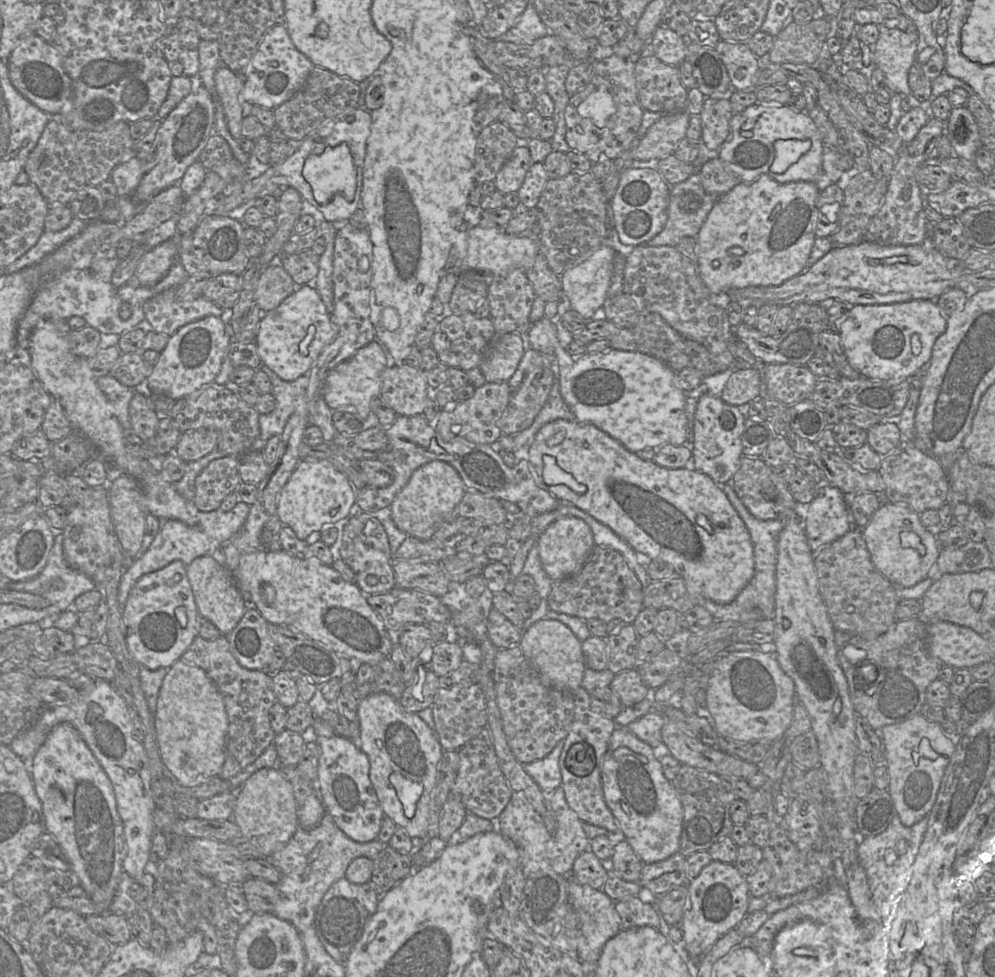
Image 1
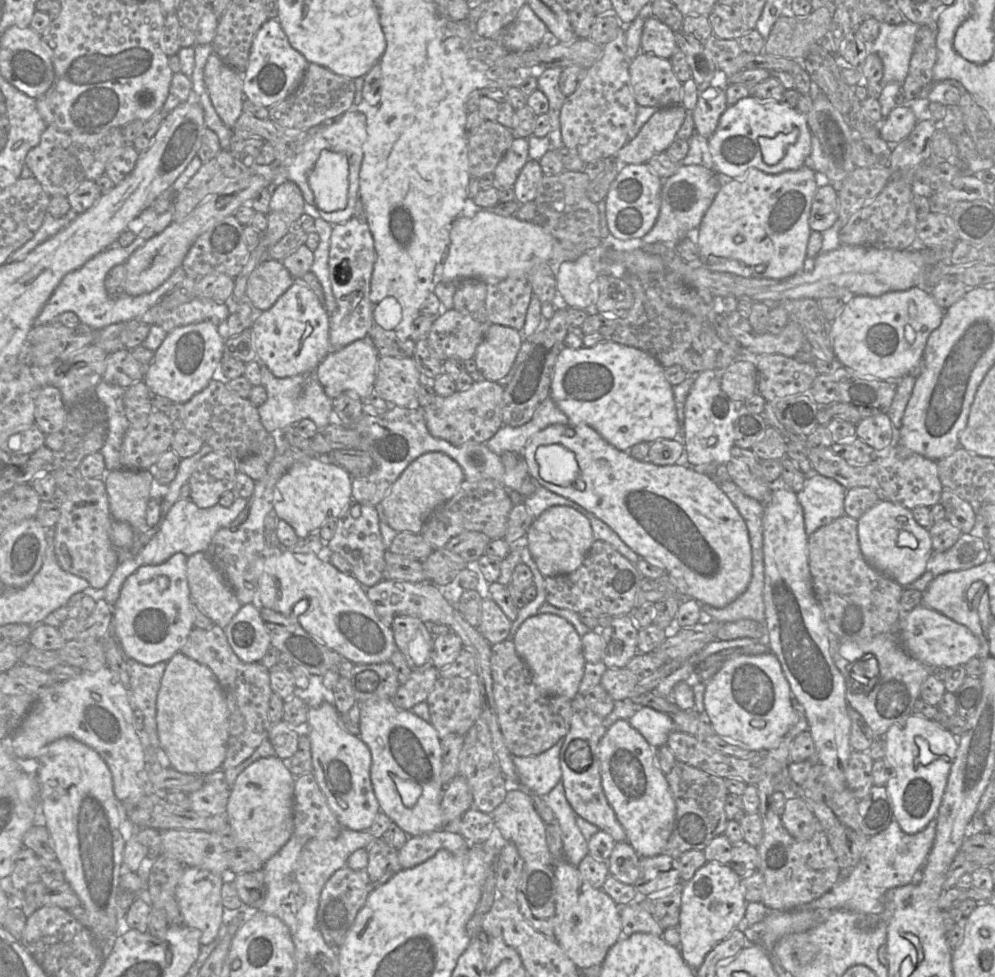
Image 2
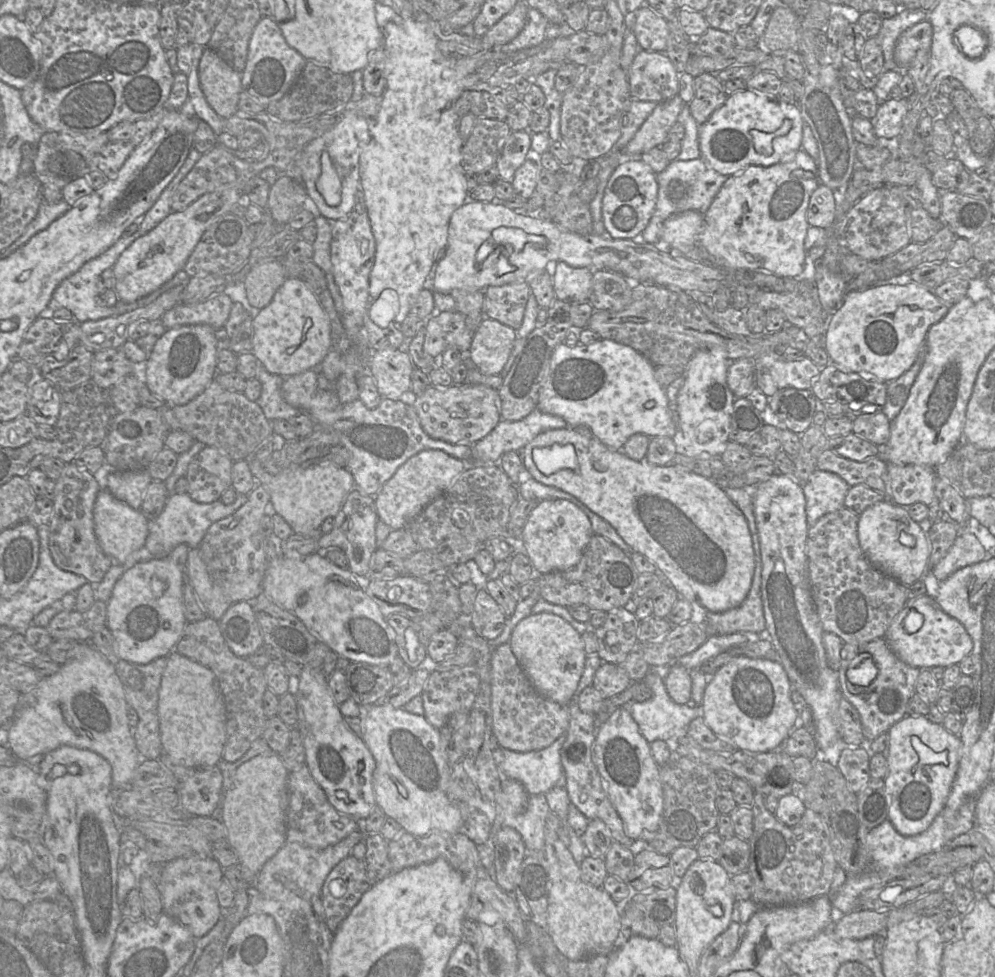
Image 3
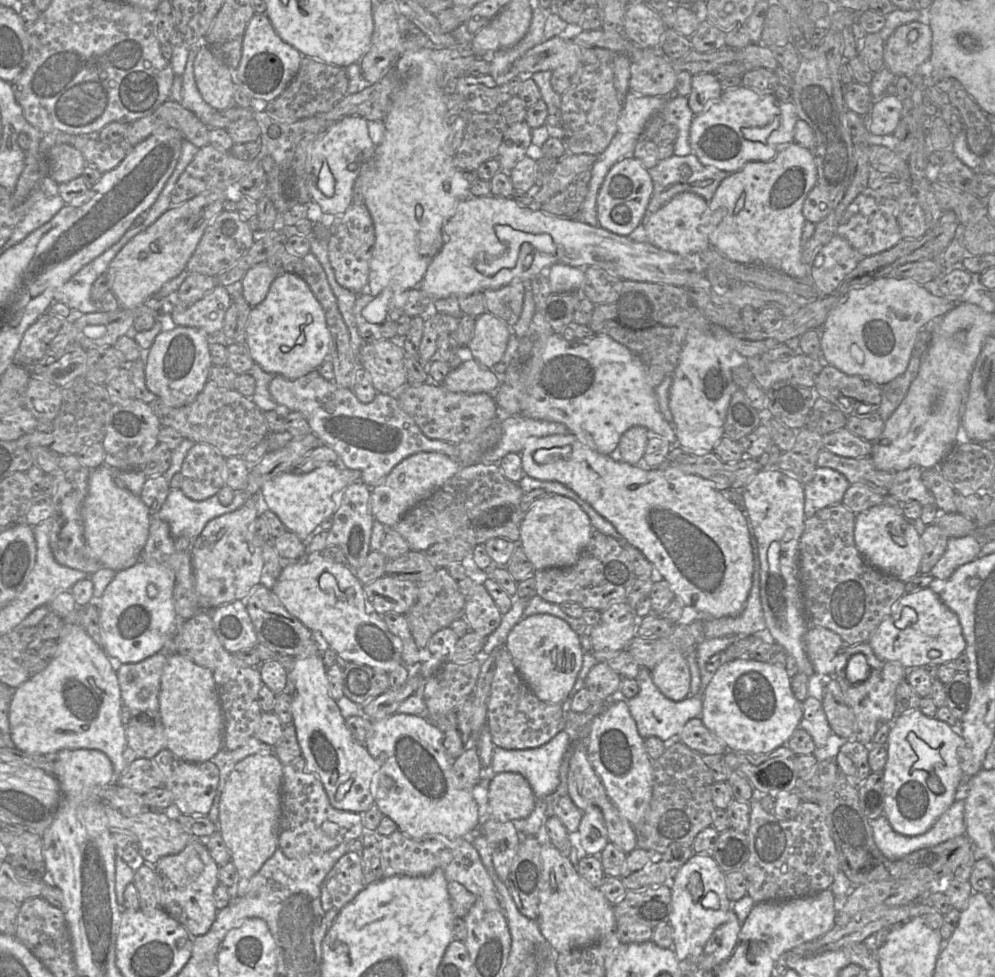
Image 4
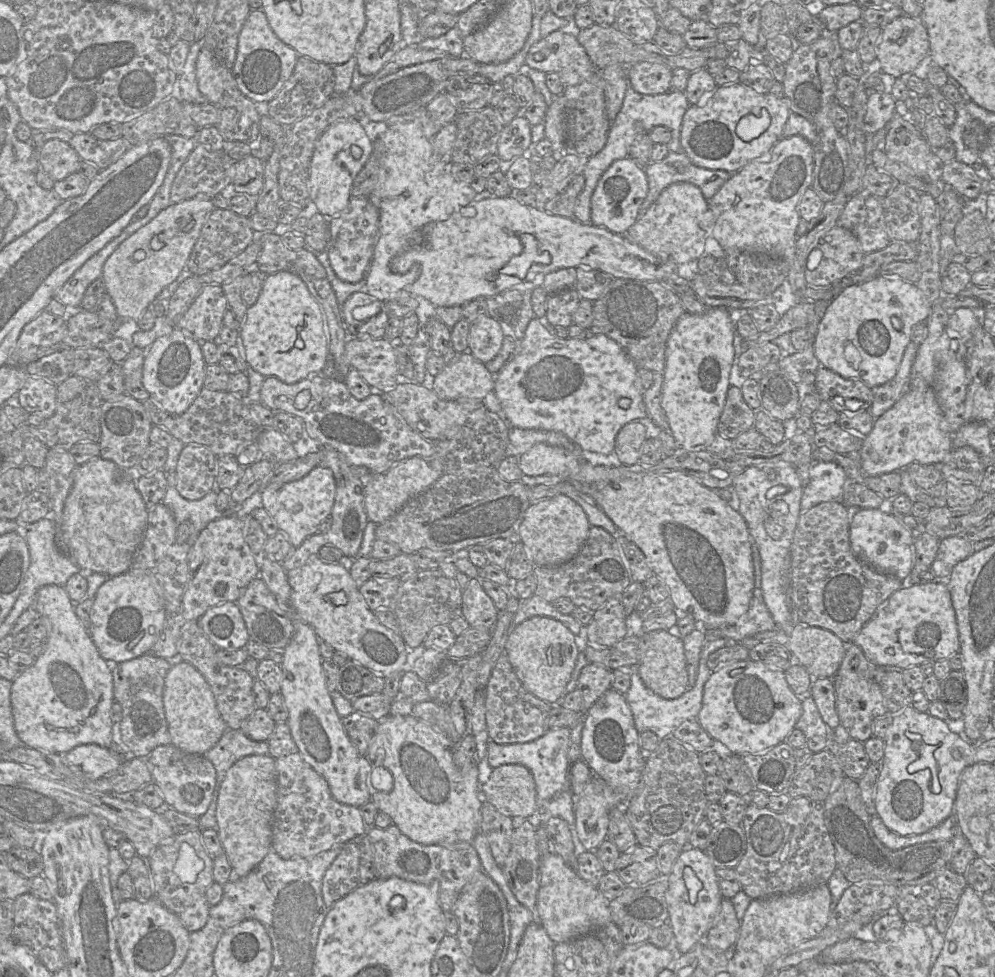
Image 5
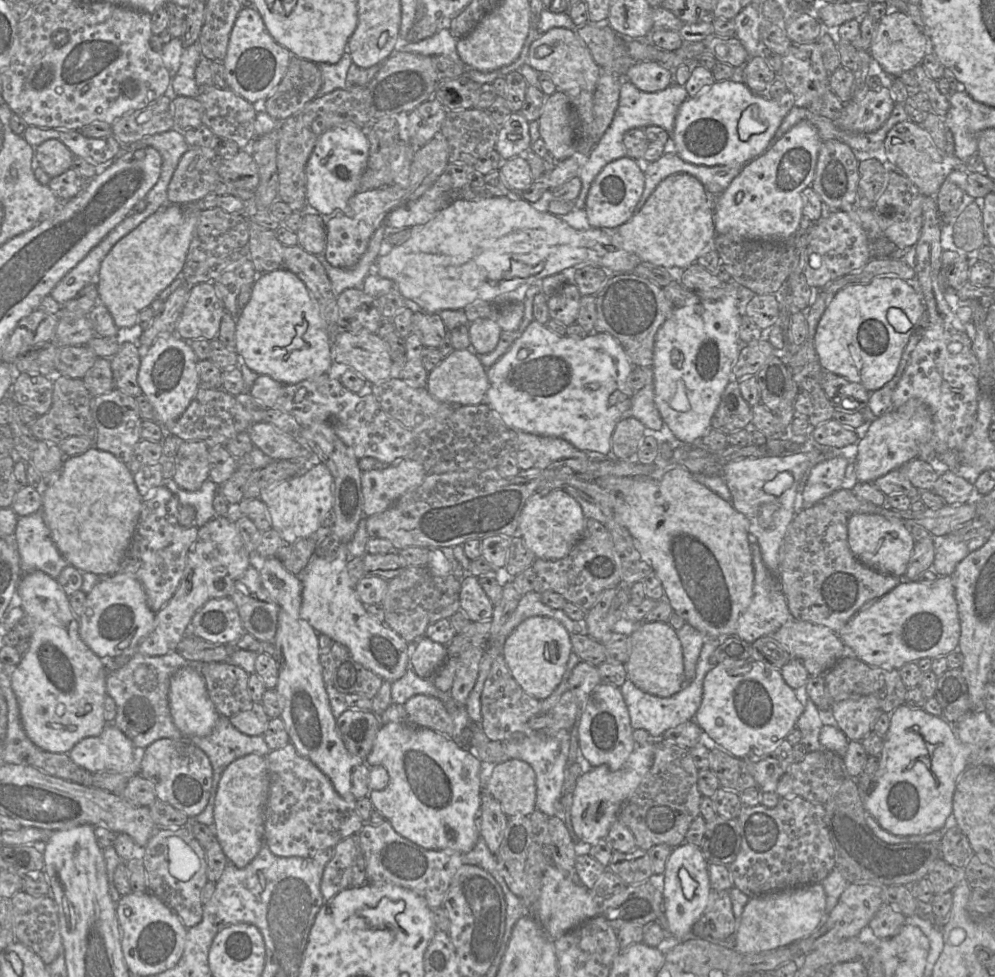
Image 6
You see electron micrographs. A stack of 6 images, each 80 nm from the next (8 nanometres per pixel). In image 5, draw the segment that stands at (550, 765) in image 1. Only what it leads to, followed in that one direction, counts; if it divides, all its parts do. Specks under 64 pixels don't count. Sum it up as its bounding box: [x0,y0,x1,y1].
[487,728,570,800]

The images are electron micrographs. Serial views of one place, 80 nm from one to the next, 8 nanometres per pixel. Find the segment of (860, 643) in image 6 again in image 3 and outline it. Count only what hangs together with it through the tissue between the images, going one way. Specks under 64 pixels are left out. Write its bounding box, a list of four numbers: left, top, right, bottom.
[884,594,973,669]

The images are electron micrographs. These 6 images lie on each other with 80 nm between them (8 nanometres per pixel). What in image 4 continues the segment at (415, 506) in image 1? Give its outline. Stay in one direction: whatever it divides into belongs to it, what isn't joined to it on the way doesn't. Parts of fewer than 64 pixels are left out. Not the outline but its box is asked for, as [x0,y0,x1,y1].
[370,452,461,528]

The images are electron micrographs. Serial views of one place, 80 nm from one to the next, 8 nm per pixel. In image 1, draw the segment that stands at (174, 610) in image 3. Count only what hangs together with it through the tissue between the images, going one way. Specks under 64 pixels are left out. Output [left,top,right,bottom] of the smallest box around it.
[122,560,199,670]

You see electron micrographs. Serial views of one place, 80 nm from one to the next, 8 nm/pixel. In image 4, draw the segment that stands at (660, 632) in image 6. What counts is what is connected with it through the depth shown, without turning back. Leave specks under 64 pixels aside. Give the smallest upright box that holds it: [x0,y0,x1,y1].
[651,653,691,702]

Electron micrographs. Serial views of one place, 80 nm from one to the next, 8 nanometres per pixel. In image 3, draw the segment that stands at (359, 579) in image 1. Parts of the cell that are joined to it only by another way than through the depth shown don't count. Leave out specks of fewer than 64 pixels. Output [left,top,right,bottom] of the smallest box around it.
[318,488,378,578]

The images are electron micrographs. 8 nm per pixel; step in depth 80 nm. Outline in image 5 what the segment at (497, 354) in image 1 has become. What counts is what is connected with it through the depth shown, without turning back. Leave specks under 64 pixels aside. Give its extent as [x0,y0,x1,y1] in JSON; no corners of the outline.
[468,314,503,363]

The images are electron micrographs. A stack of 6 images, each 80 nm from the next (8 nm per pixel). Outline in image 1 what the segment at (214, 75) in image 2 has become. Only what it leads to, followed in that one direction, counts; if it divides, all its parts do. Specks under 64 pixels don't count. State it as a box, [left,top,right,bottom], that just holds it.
[214,65,246,141]

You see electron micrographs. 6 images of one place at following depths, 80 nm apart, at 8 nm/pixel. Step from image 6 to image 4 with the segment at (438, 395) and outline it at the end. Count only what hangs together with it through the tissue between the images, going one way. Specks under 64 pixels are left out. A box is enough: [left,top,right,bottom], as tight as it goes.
[441,358,499,394]

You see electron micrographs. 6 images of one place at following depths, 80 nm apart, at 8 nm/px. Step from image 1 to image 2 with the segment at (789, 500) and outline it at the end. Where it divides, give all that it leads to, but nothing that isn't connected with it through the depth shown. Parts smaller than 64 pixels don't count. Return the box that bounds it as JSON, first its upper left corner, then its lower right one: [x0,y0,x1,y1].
[726,445,773,505]

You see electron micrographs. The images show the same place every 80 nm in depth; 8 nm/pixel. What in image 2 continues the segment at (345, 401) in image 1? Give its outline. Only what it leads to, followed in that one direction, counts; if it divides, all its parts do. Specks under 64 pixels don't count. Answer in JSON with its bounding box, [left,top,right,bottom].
[314,338,379,400]

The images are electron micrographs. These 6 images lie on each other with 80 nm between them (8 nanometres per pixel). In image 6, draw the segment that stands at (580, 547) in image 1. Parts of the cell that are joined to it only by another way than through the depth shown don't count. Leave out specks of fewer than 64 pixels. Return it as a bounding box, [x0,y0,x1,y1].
[518,490,586,560]

